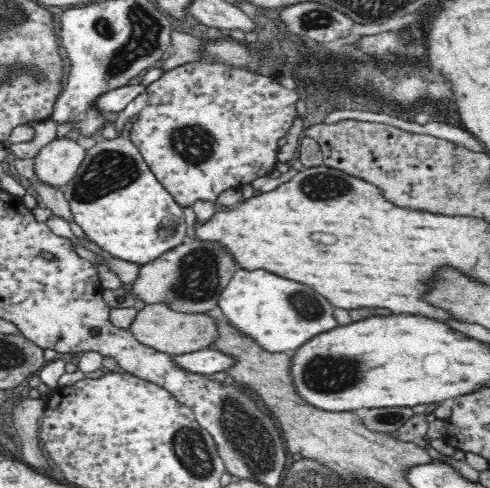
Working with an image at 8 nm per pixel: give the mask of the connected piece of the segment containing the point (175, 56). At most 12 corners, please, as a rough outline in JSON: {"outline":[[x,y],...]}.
{"outline":[[171,32],[171,55],[158,69],[168,72],[198,58],[200,39]]}

